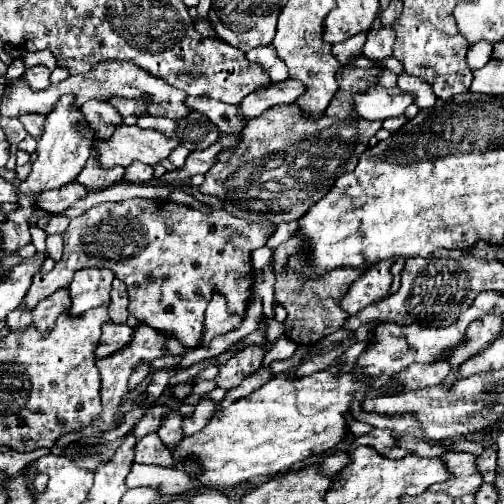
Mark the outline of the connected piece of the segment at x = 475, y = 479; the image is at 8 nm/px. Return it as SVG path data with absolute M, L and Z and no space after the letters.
M446 453L444 461L452 473L452 479L432 485L430 491L444 491L452 497L462 497L466 493L476 493L482 485L482 475L476 471L476 455L472 453Z

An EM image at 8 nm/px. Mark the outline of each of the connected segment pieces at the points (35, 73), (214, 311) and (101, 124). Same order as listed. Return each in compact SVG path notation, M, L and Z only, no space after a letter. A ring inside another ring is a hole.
M36 65L36 67L28 67L24 71L24 79L28 79L28 85L32 89L44 89L48 87L48 75L51 75L51 71L42 65Z
M216 295L208 309L206 309L206 321L204 321L204 341L202 345L210 343L212 337L216 335L222 335L222 333L228 333L232 329L236 329L240 325L240 317L234 317L232 313L228 313L228 307L226 307L226 301Z
M84 103L82 113L96 129L98 139L110 139L112 131L116 131L116 127L122 123L120 113L110 103Z

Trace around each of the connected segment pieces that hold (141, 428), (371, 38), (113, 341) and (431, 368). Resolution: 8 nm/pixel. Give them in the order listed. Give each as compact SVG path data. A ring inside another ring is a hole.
M154 405L154 407L150 407L150 409L144 413L144 417L134 425L132 433L140 439L140 437L144 437L144 435L148 435L148 433L158 431L158 429L160 429L160 419L164 419L164 411L172 411L172 409L174 409L174 407L166 407L166 405Z
M382 25L378 29L368 31L368 41L364 45L364 55L368 59L384 59L392 55L394 45L394 29L390 25Z
M106 323L100 339L100 347L96 349L96 357L104 359L108 355L114 355L116 351L128 347L132 341L132 327L128 325L116 325L116 323Z
M446 361L432 363L432 365L414 363L406 371L402 371L396 379L404 387L408 387L408 389L426 389L426 387L432 387L432 385L442 383L450 375L450 369L452 367Z

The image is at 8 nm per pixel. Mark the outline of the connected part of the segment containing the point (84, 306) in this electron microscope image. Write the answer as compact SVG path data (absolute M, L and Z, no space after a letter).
M80 269L76 271L70 283L72 307L70 315L80 315L92 307L106 305L110 301L110 287L114 281L114 273L110 269Z

